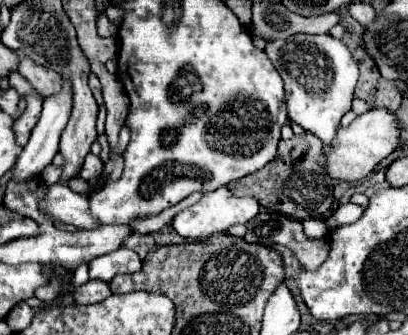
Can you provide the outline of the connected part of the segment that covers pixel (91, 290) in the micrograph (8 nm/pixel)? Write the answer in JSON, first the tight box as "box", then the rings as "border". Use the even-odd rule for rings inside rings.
{"box":[73,279,111,305],"border":[[[93,279],[93,281],[83,283],[83,285],[81,285],[81,287],[77,287],[77,289],[75,289],[75,293],[73,293],[75,303],[79,303],[79,305],[101,303],[101,301],[103,301],[103,299],[107,299],[109,295],[111,295],[109,283],[99,281],[99,279]]]}

